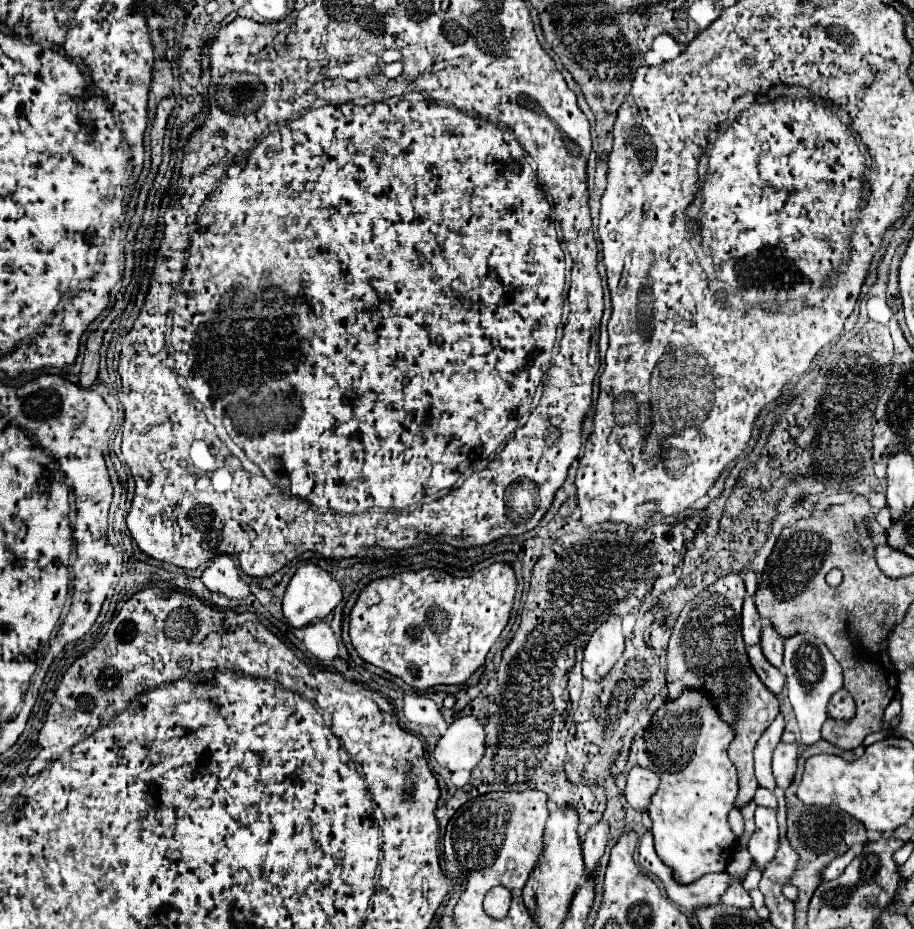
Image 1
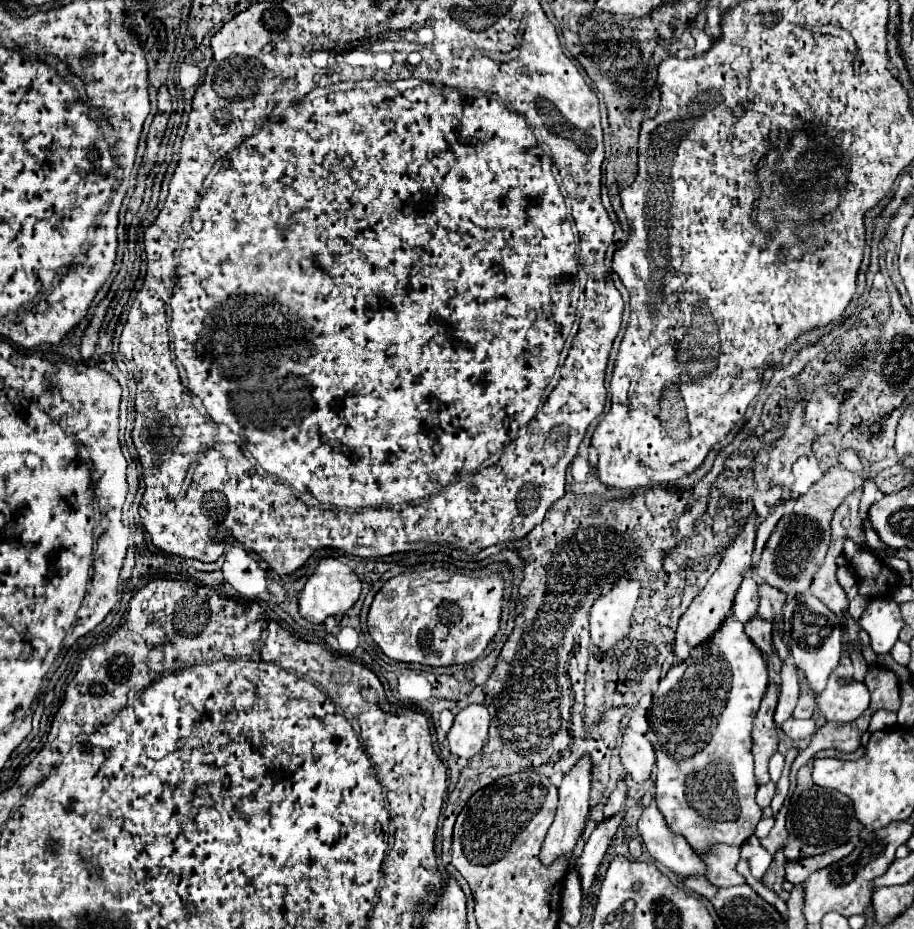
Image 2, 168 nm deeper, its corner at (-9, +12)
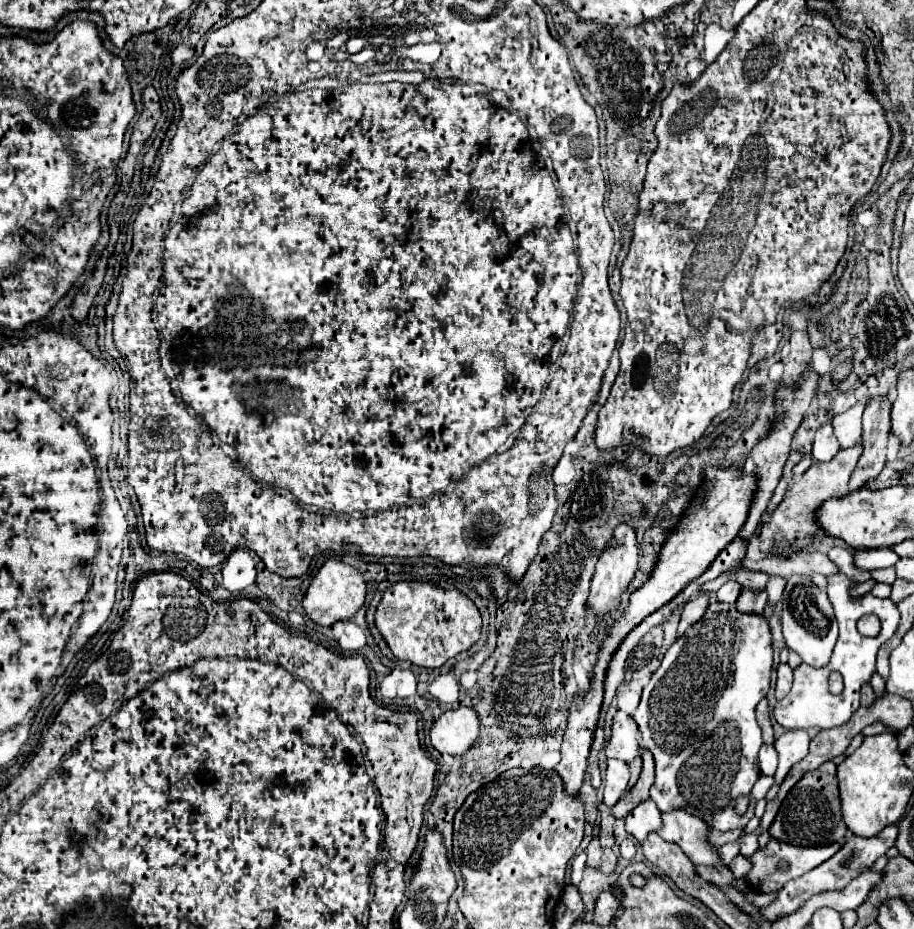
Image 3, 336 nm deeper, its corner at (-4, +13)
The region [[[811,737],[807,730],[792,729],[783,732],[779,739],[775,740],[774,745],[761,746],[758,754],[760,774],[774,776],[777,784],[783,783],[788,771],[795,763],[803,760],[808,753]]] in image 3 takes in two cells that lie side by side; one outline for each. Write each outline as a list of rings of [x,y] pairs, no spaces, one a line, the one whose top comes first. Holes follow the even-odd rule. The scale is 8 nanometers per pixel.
[[[801,729],[786,730],[775,740],[778,766],[774,778],[777,784],[783,783],[791,767],[805,758],[811,740],[808,731]]]
[[[774,745],[761,746],[758,754],[760,774],[766,776],[774,776],[776,767],[778,766],[778,756]]]

